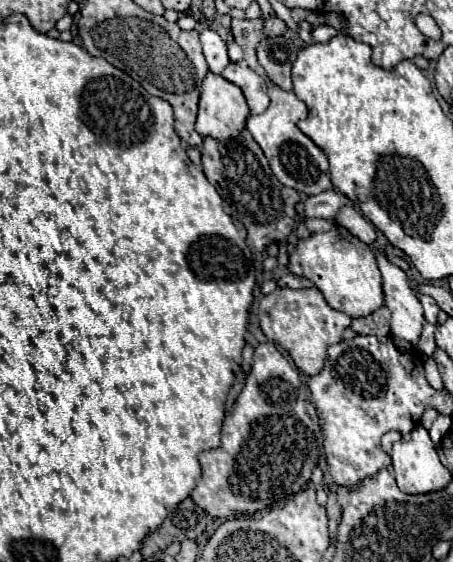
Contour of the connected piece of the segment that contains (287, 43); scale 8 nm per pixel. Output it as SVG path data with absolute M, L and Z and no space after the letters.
M277 36L265 38L257 46L257 60L265 68L267 76L283 90L293 90L291 86L291 66L297 56L297 46L291 38Z

